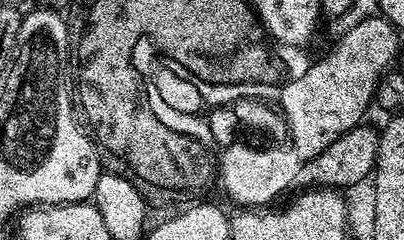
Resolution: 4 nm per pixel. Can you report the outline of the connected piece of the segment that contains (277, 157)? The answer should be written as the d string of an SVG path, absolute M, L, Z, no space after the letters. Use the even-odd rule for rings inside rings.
M230 142L219 156L219 181L237 205L248 205L253 209L268 206L281 193L304 183L305 179L301 179L302 160L293 159L296 153L287 145L265 148Z

